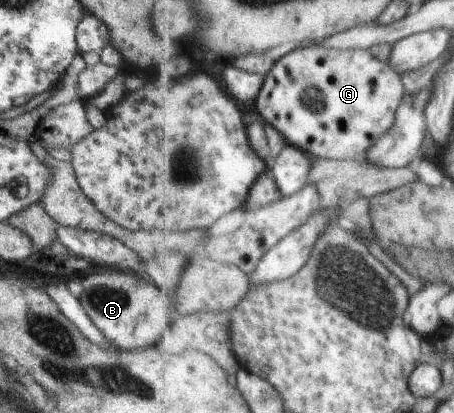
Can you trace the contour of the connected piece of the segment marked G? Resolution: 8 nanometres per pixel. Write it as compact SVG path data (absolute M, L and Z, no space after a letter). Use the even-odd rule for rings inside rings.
M312 45L306 47L306 49L296 49L288 55L284 55L276 65L274 69L270 71L270 75L265 77L265 82L258 96L258 113L257 116L261 117L265 121L270 121L270 125L274 125L276 129L283 133L286 141L289 145L294 147L300 147L302 151L306 151L311 157L324 158L327 160L344 160L349 162L366 162L368 159L368 149L374 145L376 139L384 136L384 133L390 131L392 125L394 125L397 111L399 110L400 104L404 99L404 83L402 83L402 76L398 75L388 62L384 62L380 59L372 50L341 50L341 49L326 49L326 47L316 47ZM312 89L318 89L323 94L323 107L322 109L312 109L308 106L308 91Z

